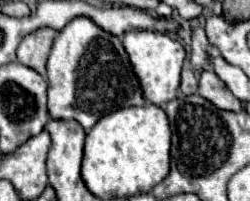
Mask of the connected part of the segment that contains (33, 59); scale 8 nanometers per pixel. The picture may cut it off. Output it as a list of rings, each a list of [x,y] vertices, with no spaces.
[[[42,27],[26,35],[18,45],[18,53],[16,53],[18,61],[26,67],[36,69],[42,77],[46,77],[46,61],[48,61],[54,37],[56,37],[56,31],[50,27]]]

